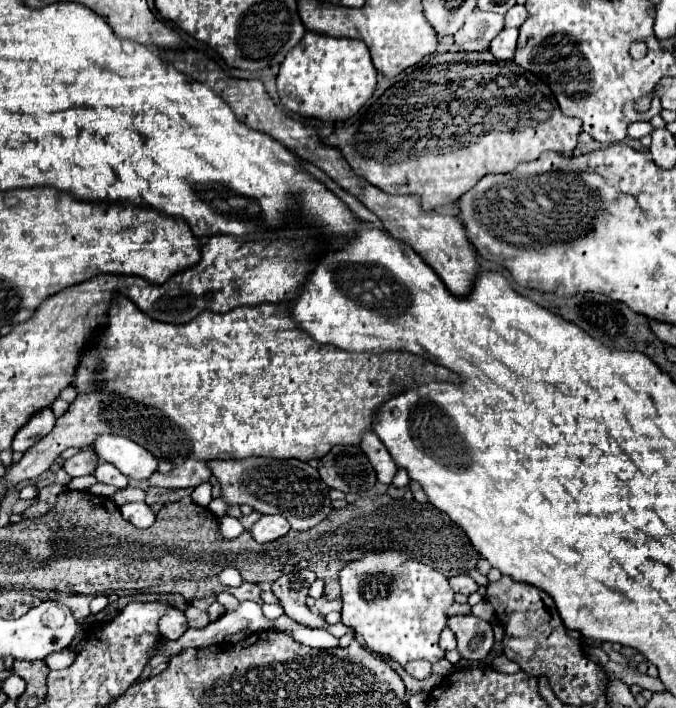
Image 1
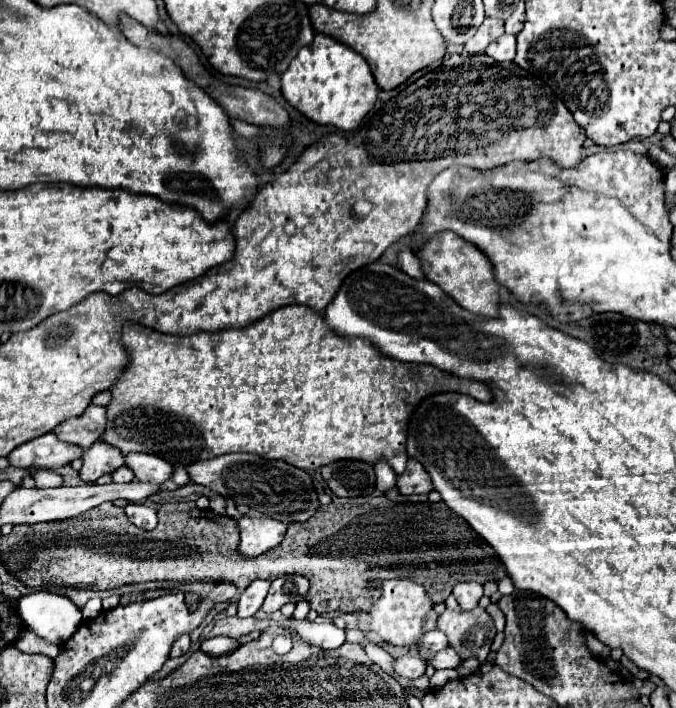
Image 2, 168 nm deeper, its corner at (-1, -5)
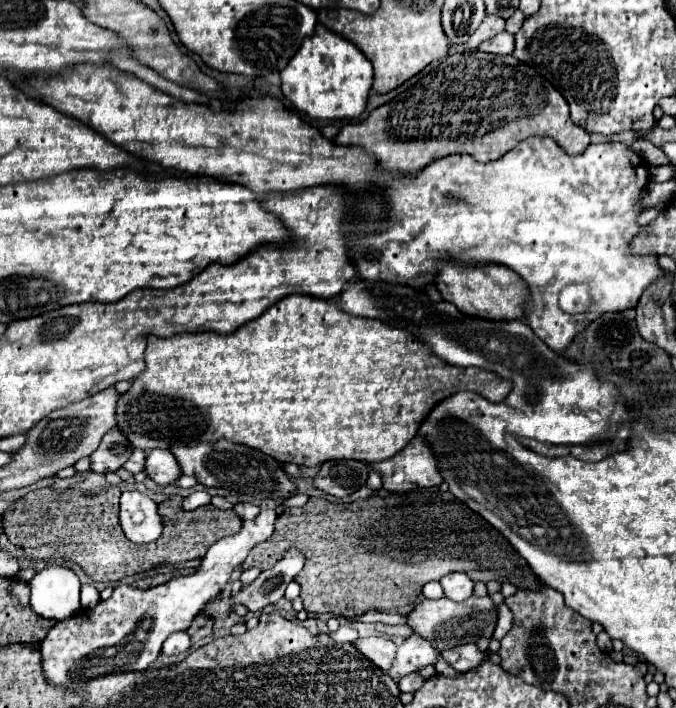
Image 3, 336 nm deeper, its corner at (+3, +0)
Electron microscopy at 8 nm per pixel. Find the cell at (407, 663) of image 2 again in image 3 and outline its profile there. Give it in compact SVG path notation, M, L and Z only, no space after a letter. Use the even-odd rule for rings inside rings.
M358 638L354 646L372 662L376 662L378 668L388 672L392 668L392 662L396 658L398 646L390 638Z

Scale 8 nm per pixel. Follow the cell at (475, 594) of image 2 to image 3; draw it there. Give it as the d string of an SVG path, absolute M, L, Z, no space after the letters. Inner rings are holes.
M452 572L452 574L446 574L442 580L440 580L442 588L444 588L444 594L454 600L454 602L464 602L466 598L472 596L472 588L474 588L474 582L468 578L468 574L464 572Z

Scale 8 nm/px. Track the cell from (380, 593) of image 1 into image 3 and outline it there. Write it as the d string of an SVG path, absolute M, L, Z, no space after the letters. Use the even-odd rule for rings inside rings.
M462 644L440 652L442 658L458 672L468 672L486 660L486 654L476 648L476 644Z

